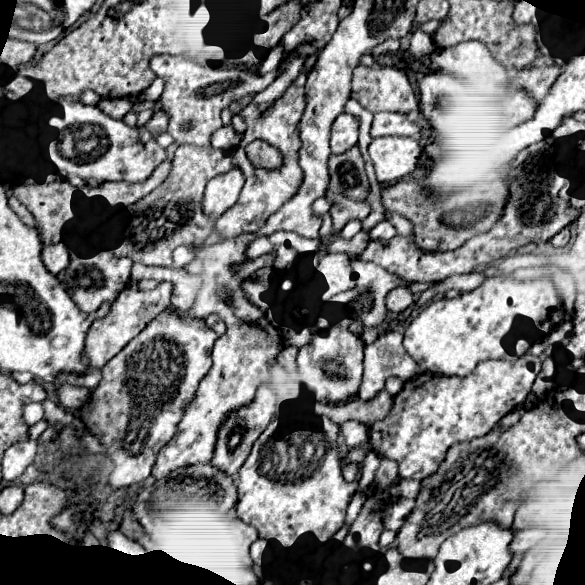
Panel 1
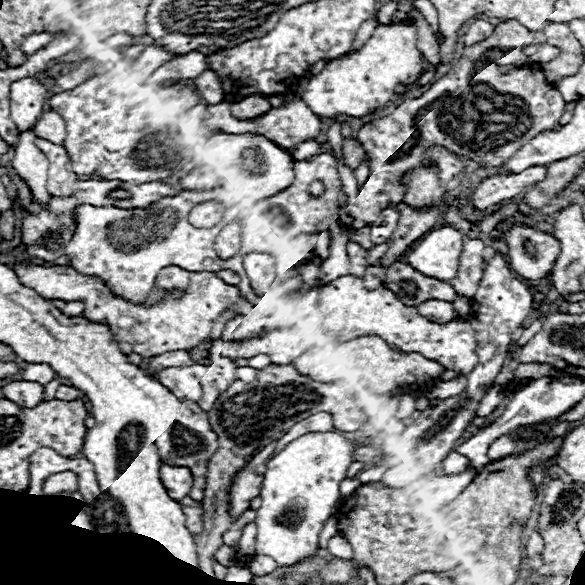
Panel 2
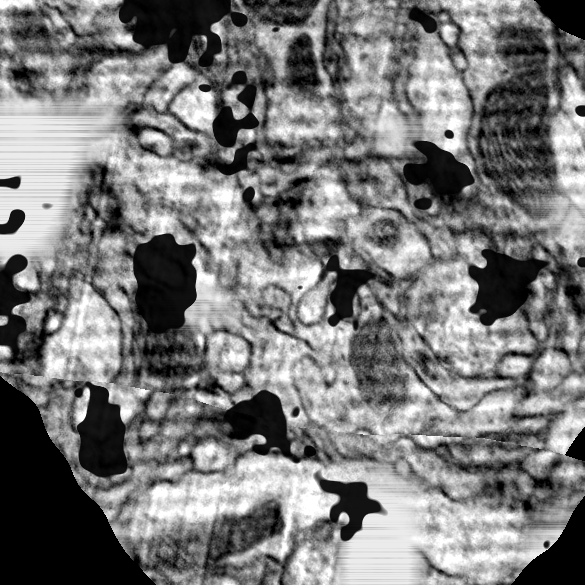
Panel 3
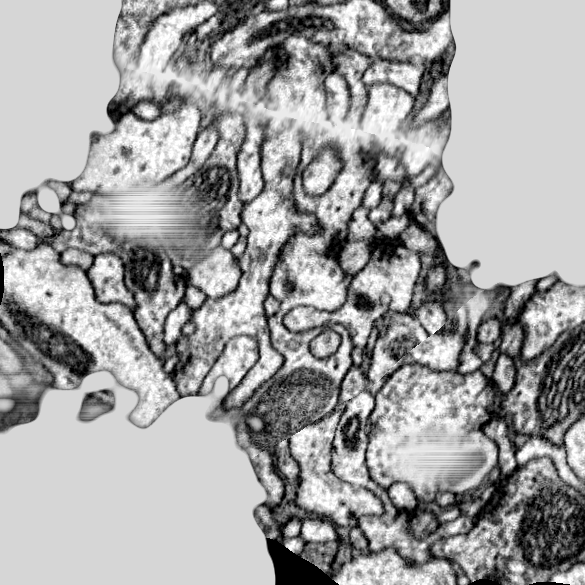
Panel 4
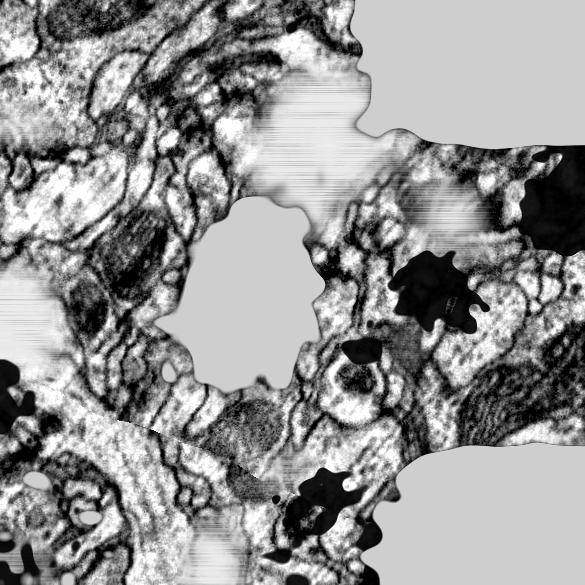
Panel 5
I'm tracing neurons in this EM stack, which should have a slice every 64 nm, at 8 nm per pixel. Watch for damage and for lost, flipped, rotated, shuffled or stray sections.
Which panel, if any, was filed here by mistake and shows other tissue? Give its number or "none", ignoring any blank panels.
none

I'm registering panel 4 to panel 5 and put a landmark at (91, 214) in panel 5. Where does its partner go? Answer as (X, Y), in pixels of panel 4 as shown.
(156, 172)

